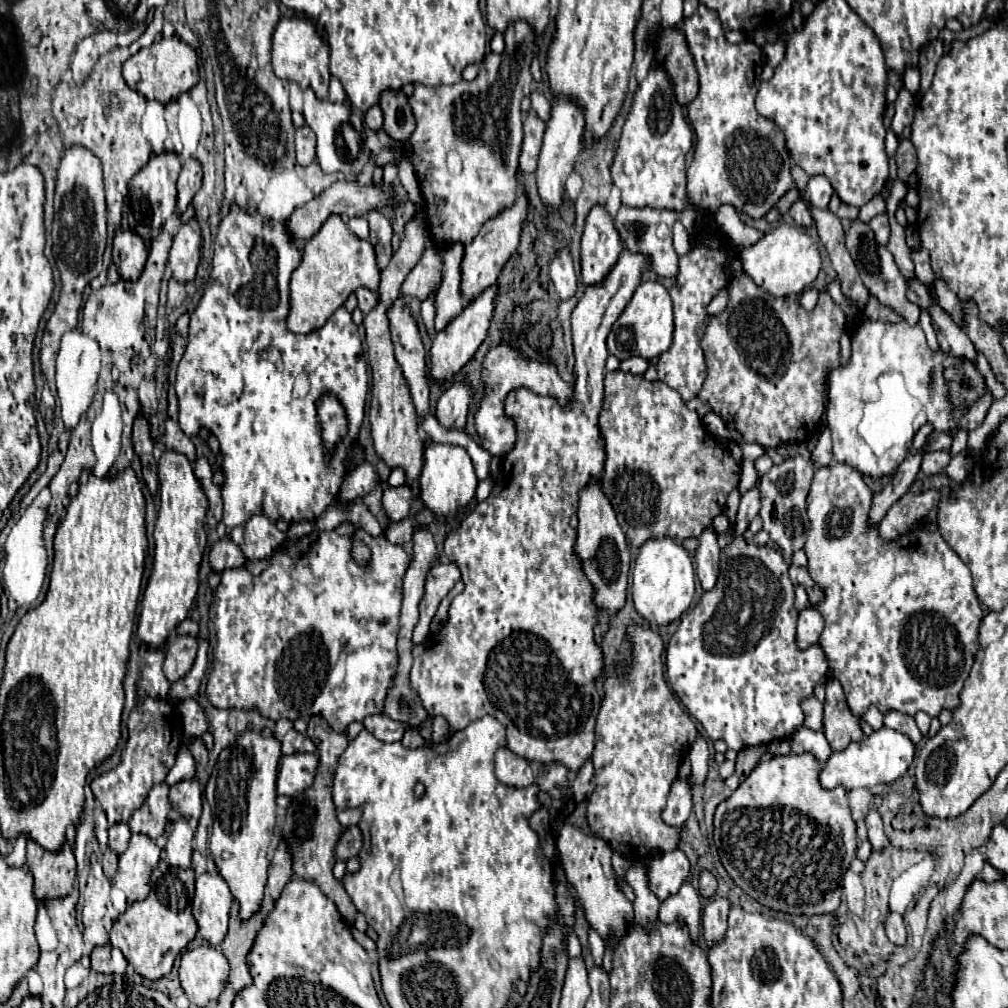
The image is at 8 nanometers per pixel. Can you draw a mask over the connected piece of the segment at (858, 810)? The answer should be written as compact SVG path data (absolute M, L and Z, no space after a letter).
M881 727L869 737L863 737L861 741L849 743L843 751L833 751L827 763L821 769L819 783L825 789L833 789L837 785L845 787L848 792L849 806L854 821L859 820L868 810L872 790L865 787L877 787L881 783L893 783L899 779L907 767L911 765L915 757L915 745L899 731L893 731L889 727Z

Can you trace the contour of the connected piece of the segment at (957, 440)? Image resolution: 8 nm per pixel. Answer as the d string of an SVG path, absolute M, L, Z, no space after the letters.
M959 430L956 431L953 437L952 446L950 449L950 453L952 457L957 455L959 452L966 450L968 434L969 433L967 433L967 435L961 435L961 433L959 433Z

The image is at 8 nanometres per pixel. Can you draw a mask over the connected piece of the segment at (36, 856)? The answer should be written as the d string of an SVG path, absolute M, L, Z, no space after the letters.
M27 843L27 867L35 879L37 901L61 899L73 891L75 855L69 845L61 851L47 851L41 845Z

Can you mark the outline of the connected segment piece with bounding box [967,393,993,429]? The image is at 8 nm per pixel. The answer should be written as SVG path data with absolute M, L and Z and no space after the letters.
M987 393L985 397L981 397L981 399L969 409L969 413L967 413L967 427L969 427L969 429L977 429L977 427L983 423L983 419L985 419L991 403L993 403L991 393Z

